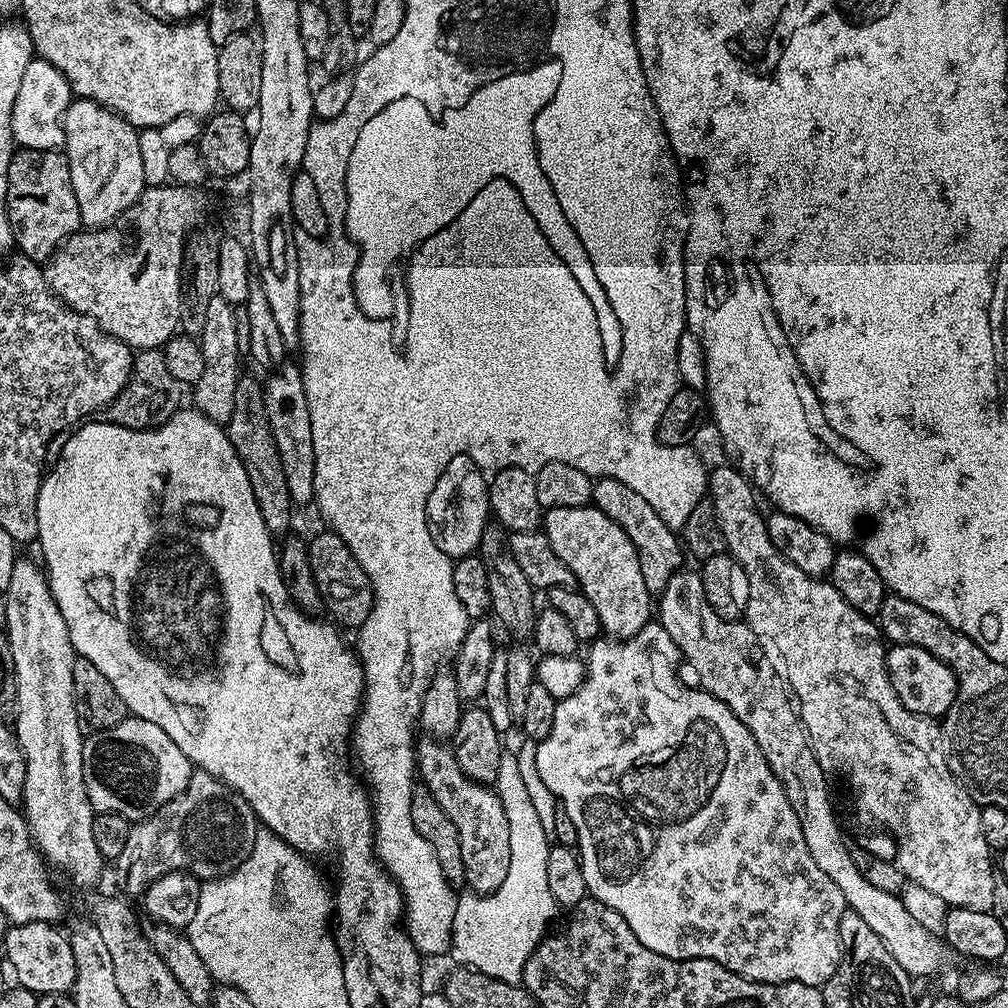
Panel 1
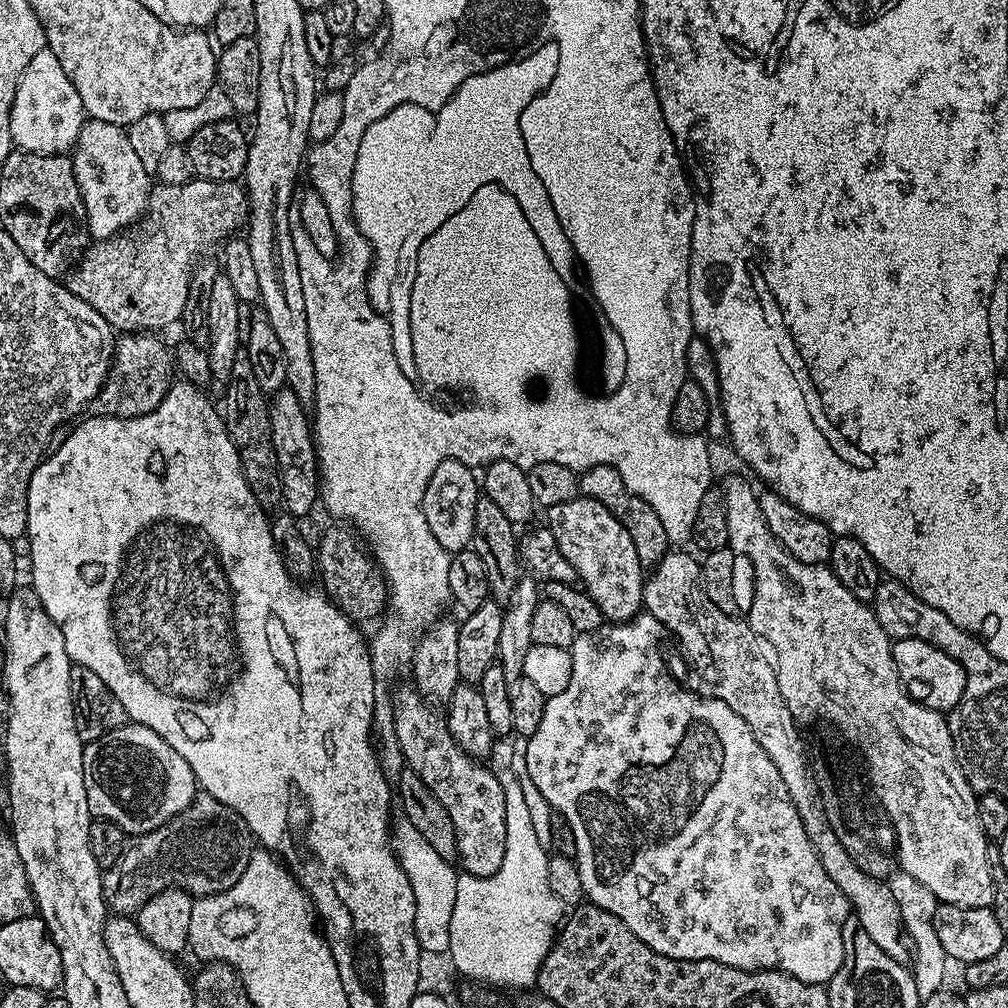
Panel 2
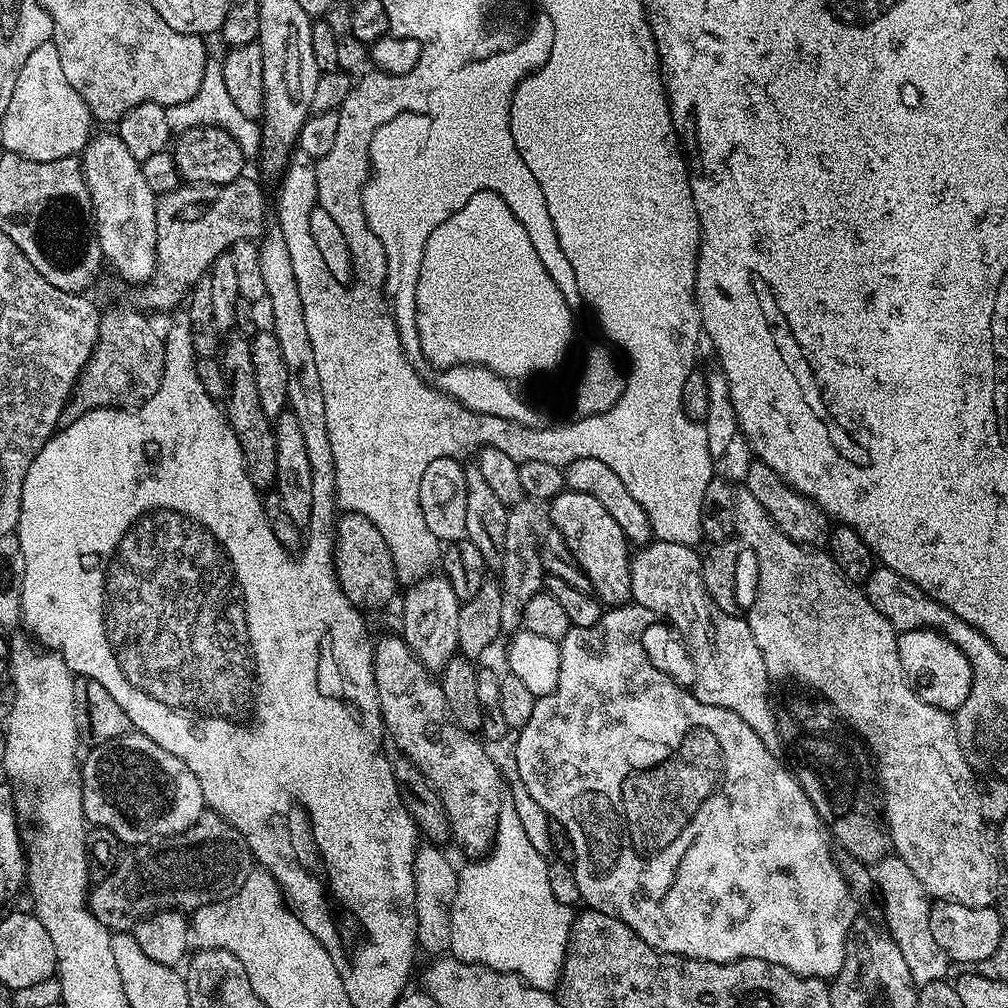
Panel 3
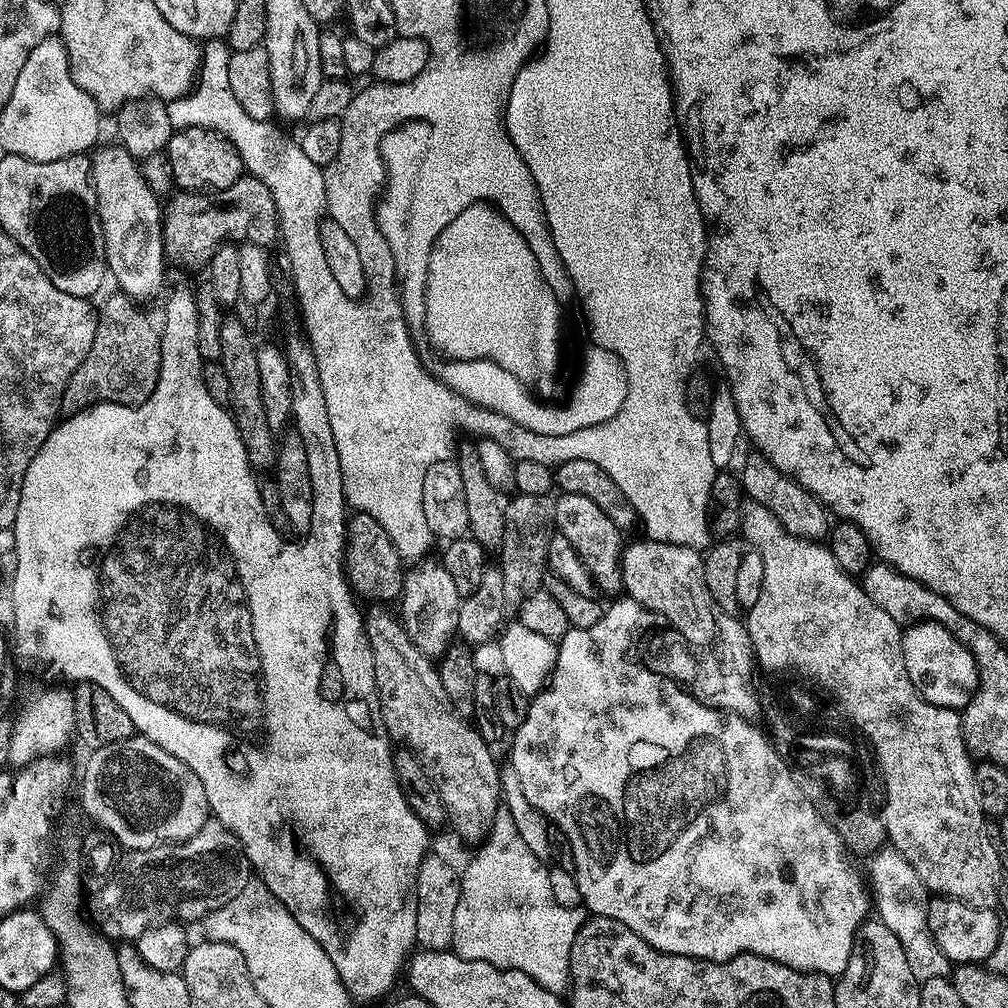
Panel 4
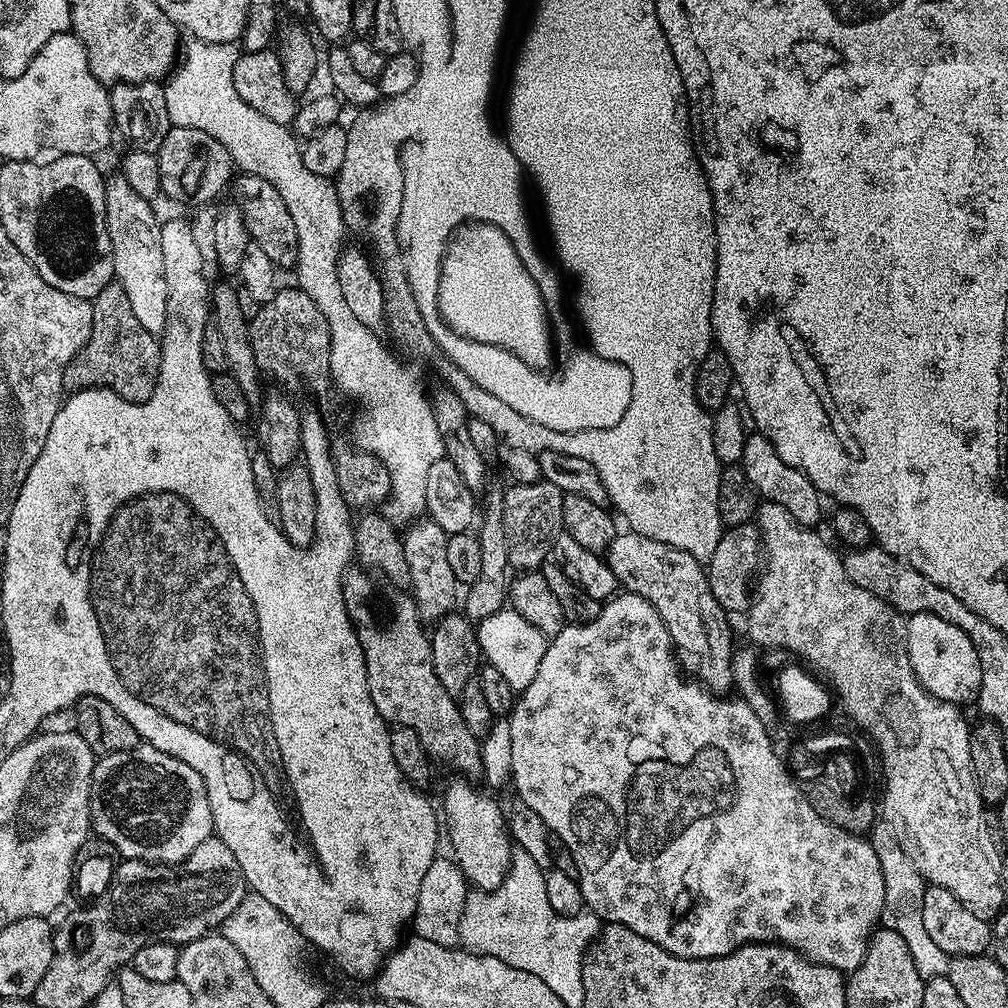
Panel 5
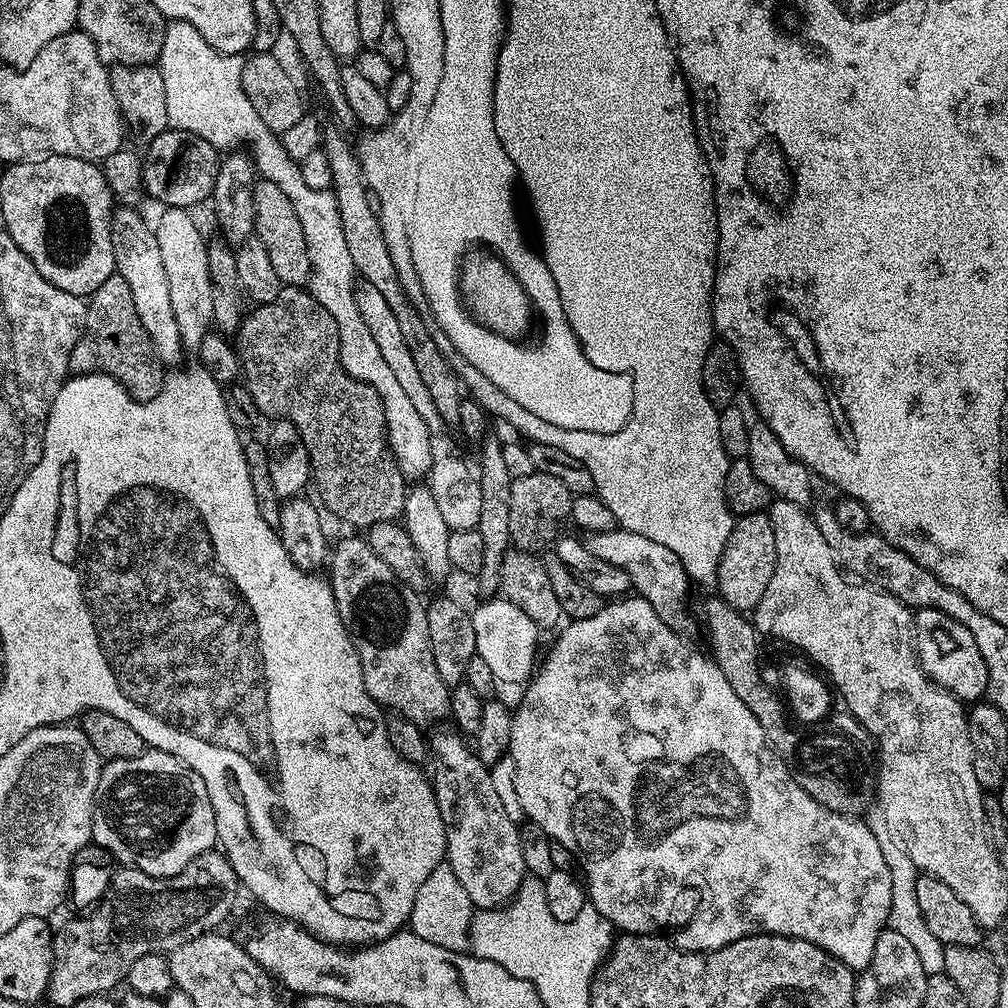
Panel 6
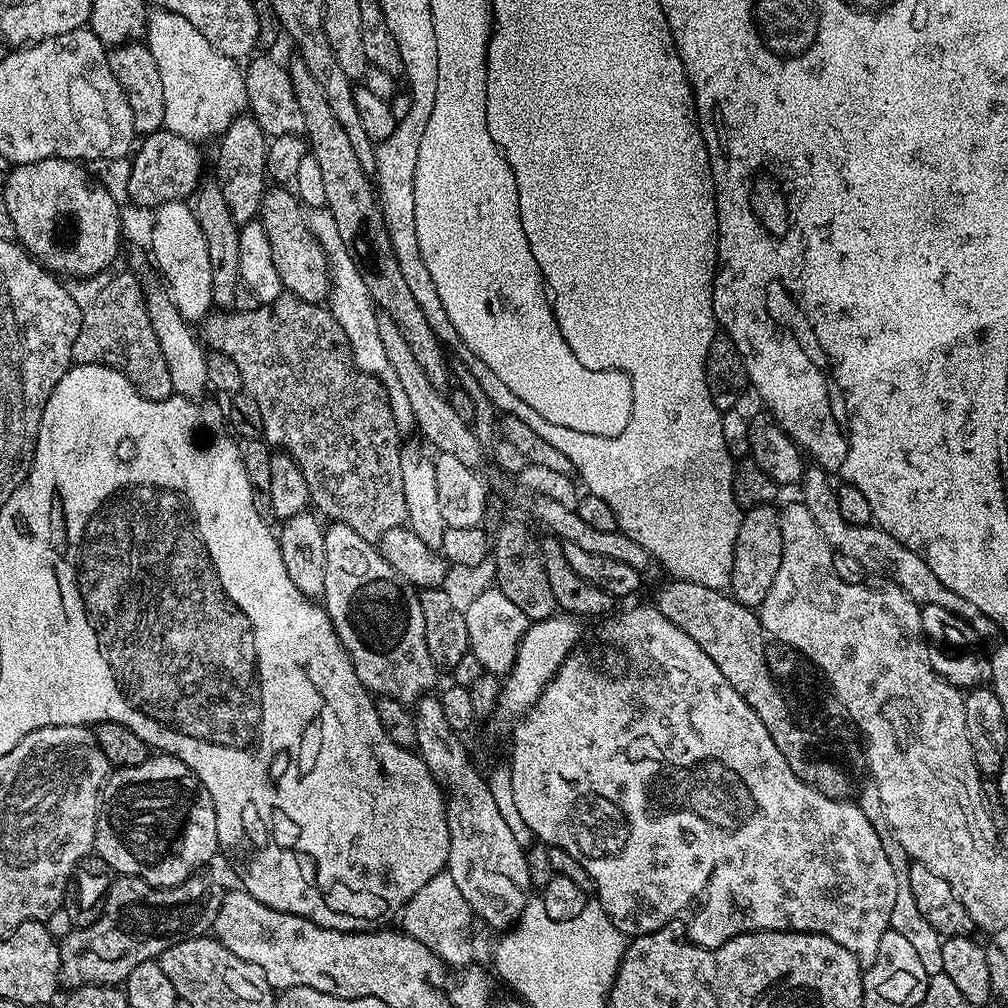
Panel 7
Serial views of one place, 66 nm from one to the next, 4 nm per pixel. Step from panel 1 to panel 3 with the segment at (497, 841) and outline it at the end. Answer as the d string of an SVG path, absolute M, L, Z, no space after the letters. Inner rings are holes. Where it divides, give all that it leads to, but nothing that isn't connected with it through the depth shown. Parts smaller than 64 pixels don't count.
M403 635L377 639L372 657L387 739L396 743L400 751L397 753L403 759L414 762L414 766L422 770L438 798L442 798L442 806L446 806L446 814L450 818L452 840L460 843L468 858L487 856L496 840L498 814L506 798L499 766L483 748L485 745L453 720L439 679L422 666Z

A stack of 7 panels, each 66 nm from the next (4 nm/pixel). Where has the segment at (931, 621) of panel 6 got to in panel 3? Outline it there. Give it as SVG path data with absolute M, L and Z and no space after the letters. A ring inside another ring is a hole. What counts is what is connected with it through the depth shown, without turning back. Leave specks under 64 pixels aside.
M933 628L899 633L896 641L902 670L918 698L922 698L922 702L930 706L941 708L943 712L955 713L962 706L962 702L966 702L972 689L972 667L966 654L962 654L962 650L954 646L954 642L950 642Z

